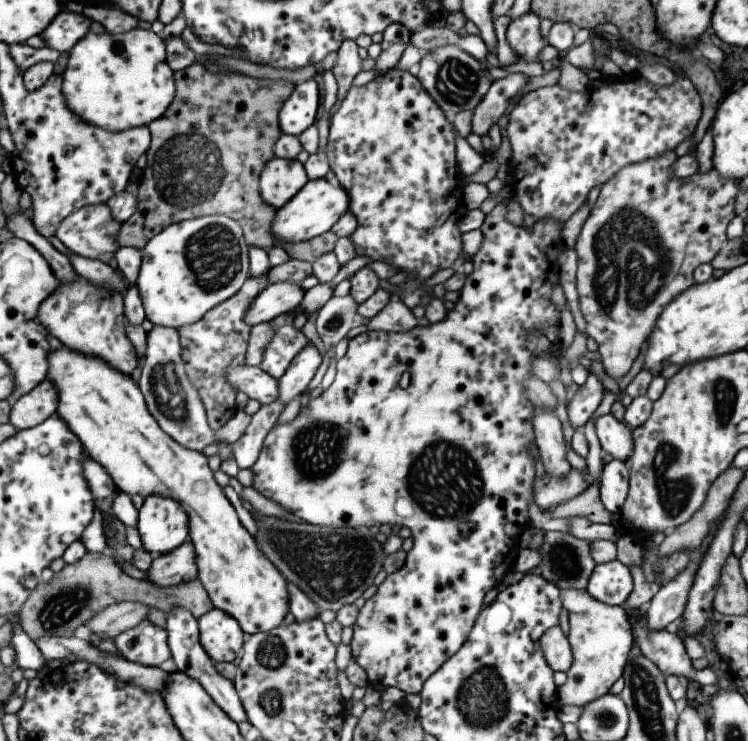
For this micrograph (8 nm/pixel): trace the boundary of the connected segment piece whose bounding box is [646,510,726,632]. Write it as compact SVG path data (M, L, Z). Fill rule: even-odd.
M724 510L724 514L712 524L708 536L706 536L704 542L700 544L700 548L689 553L690 562L688 562L686 570L680 572L674 580L655 589L654 596L650 600L650 608L646 611L646 628L648 628L650 632L662 630L662 628L665 629L670 622L674 622L676 618L683 616L686 604L688 604L688 594L690 594L690 589L692 588L692 584L694 584L696 570L700 568L700 560L702 560L704 552L708 550L708 546L712 544L714 534L718 532L718 528L720 528L724 516L726 516L726 510Z

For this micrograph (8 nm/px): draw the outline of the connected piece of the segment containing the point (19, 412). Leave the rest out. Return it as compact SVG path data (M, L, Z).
M46 378L11 405L9 423L18 431L29 429L50 418L57 408L58 390Z

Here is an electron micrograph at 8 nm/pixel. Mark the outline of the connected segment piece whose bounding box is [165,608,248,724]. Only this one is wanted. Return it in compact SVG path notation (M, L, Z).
M172 608L166 615L166 630L168 646L171 650L171 657L176 663L177 670L184 672L197 680L212 697L212 700L230 717L236 724L248 722L241 698L236 692L236 687L231 680L226 680L222 674L214 670L214 661L206 654L200 644L198 619L192 616L185 608Z

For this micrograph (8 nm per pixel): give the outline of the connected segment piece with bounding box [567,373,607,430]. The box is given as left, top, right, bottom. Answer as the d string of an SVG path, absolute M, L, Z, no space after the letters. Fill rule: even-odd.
M589 373L584 386L579 386L578 391L568 402L568 422L570 422L572 428L578 430L584 427L592 414L596 412L596 408L600 406L606 390L598 377Z

